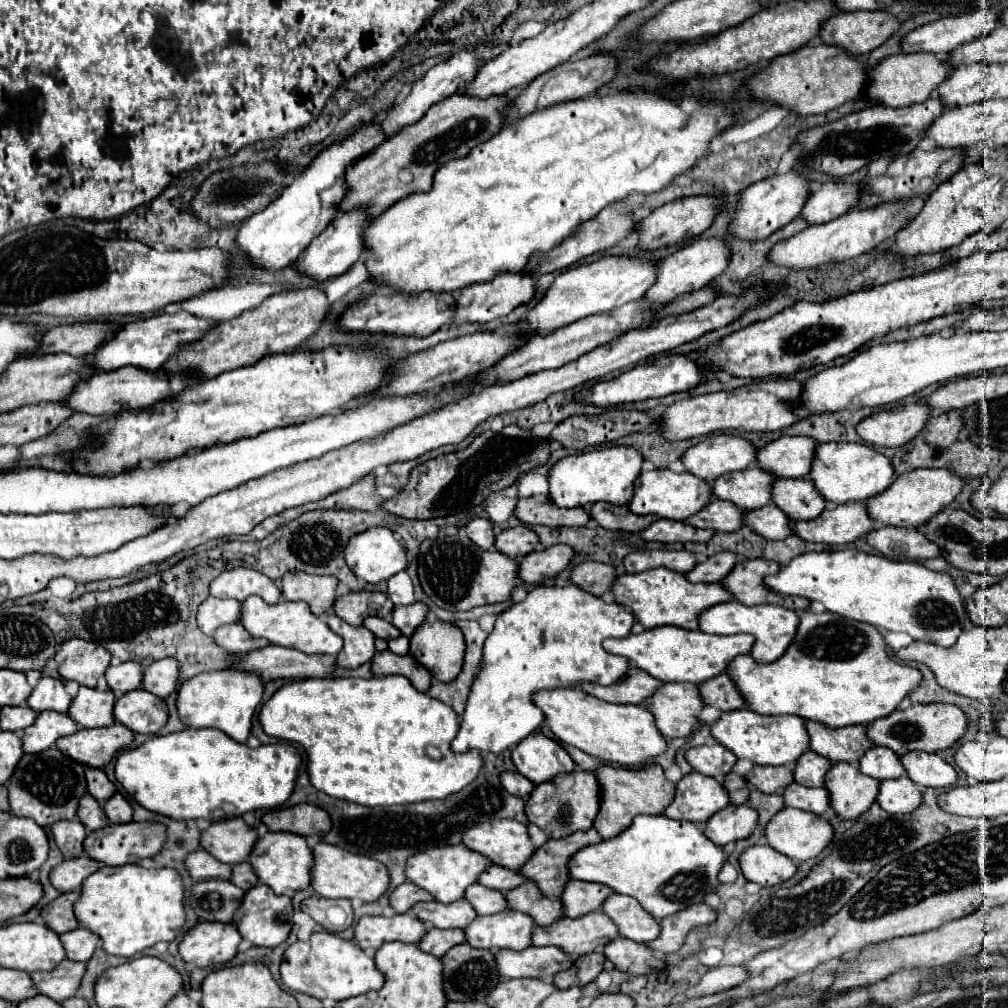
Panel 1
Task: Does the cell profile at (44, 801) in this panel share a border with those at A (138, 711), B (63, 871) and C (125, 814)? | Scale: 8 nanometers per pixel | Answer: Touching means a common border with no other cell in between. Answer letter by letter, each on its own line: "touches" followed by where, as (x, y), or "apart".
A: apart
B: apart
C: apart

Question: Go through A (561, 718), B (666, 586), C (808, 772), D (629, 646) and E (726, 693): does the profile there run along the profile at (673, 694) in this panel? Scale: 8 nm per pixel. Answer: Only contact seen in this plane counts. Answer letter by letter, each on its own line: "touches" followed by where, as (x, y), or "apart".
A: touches (655, 722)
B: apart
C: apart
D: touches (681, 682)
E: touches (701, 695)

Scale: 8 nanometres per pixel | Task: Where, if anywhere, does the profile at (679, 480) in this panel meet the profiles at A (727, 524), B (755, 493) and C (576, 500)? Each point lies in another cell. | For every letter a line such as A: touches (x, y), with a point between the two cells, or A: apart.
A: touches (700, 509)
B: touches (710, 490)
C: touches (636, 482)

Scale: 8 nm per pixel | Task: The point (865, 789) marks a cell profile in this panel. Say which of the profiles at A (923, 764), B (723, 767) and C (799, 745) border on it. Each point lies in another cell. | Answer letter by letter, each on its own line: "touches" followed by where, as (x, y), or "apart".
A: apart
B: apart
C: apart

